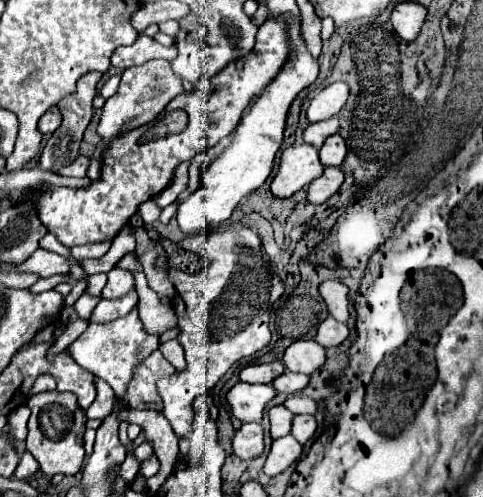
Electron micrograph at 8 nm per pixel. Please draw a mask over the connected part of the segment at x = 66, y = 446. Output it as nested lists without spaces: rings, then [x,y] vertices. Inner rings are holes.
[[[61,391],[37,393],[27,399],[27,407],[31,409],[27,451],[37,459],[41,473],[47,477],[53,477],[57,473],[77,475],[85,459],[83,435],[85,435],[87,415],[79,407],[75,393],[61,393]]]

